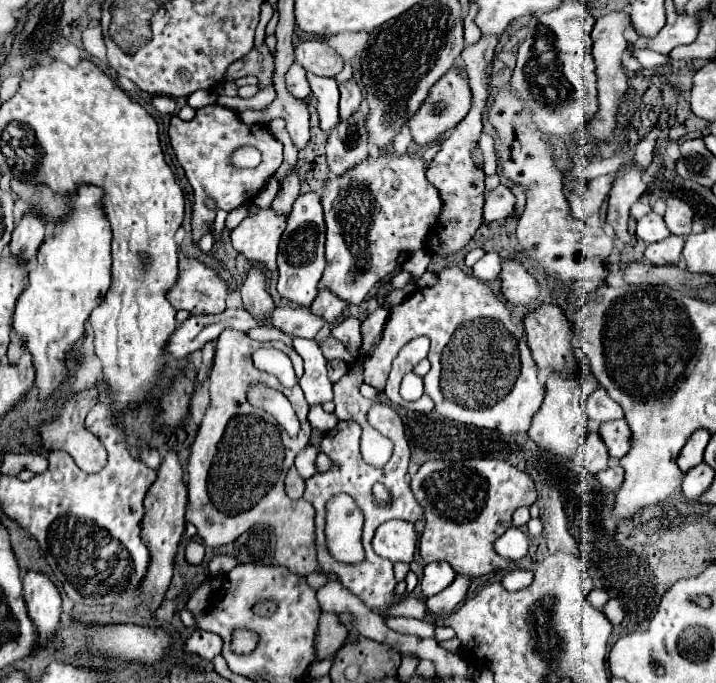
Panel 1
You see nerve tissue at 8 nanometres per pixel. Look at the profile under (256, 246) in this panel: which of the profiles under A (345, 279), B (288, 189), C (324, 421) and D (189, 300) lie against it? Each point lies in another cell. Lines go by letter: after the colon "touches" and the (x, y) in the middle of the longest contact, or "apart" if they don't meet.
A: apart
B: touches (277, 213)
C: apart
D: apart

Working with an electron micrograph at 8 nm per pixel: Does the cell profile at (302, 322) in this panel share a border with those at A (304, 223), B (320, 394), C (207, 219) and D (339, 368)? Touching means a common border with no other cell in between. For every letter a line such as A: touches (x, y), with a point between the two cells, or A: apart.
A: touches (298, 306)
B: touches (303, 337)
C: apart
D: apart

